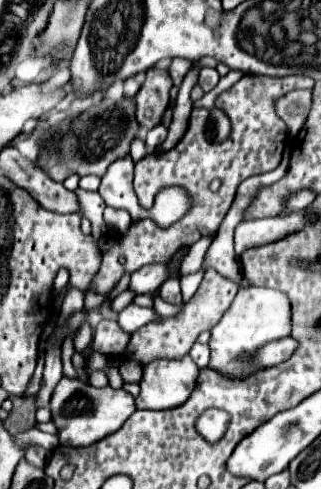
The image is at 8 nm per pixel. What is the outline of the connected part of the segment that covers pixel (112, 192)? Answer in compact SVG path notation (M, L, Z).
M131 157L111 163L105 177L101 179L99 195L103 197L105 205L129 211L131 221L139 221L139 219L147 217L147 211L139 205L137 195L133 191L133 161L131 161Z

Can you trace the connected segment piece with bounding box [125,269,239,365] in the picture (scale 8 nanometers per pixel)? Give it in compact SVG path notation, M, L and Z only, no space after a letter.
M207 269L203 283L199 287L199 291L191 297L189 303L183 305L181 313L177 317L171 319L161 319L161 321L153 321L141 329L137 329L131 335L129 347L127 347L127 357L129 359L137 359L141 365L159 359L159 357L167 357L167 359L181 359L183 355L189 353L191 345L197 341L197 335L205 329L215 327L215 323L223 317L223 313L229 309L233 297L237 295L239 285L233 283L231 279L225 279L223 275L219 275L215 269Z

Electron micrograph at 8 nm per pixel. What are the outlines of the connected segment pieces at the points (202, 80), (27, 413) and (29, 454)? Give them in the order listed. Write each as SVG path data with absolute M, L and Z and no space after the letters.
M203 67L201 73L199 73L199 87L209 93L215 85L219 83L219 73L215 69L209 69L209 67Z
M17 397L17 399L11 399L15 405L13 405L13 411L9 413L9 417L5 419L5 429L11 433L11 435L17 435L17 433L23 433L27 429L33 429L37 425L37 419L35 419L35 397Z
M27 447L25 449L25 459L35 467L43 467L47 463L47 455L49 453L45 449L41 449L41 447Z

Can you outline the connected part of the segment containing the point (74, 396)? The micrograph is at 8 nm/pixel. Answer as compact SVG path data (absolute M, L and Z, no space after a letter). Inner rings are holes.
M63 377L51 397L53 423L59 427L59 443L71 447L91 445L123 427L123 423L135 413L135 399L125 389L95 389L87 387L83 381Z

